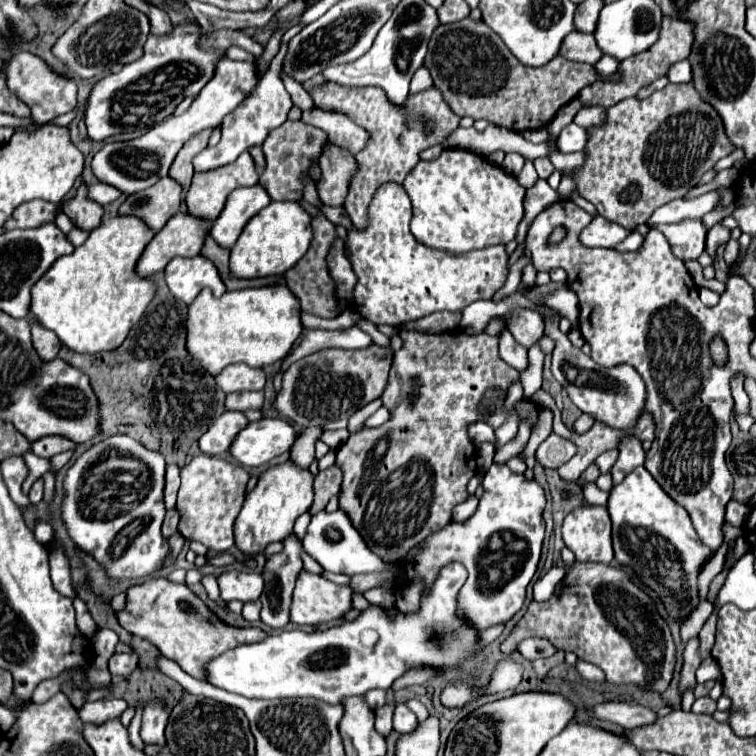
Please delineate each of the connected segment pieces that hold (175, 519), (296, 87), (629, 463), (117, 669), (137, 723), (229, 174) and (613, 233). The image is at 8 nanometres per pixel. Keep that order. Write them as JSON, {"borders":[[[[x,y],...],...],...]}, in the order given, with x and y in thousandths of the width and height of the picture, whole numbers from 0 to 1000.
{"borders":[[[[233,671],[222,675],[214,693],[214,706],[224,712],[228,706],[235,704],[234,697],[238,689],[238,681]]],[[[372,94],[370,102],[381,123],[385,126],[388,138],[390,140],[394,140],[399,147],[415,142],[415,136],[411,127],[407,122],[405,122],[399,111],[392,108],[389,103],[378,99],[374,94]]],[[[836,577],[823,579],[817,595],[820,595],[820,603],[817,603],[812,619],[807,622],[812,640],[820,640],[825,635],[828,624],[833,624],[836,619],[852,614],[852,593],[844,579],[836,579]]],[[[172,862],[167,868],[148,868],[143,873],[143,886],[148,894],[153,894],[153,892],[172,894],[183,878],[185,878],[185,868],[180,862]]],[[[183,934],[179,940],[179,946],[169,960],[169,971],[173,984],[183,992],[190,991],[190,983],[185,975],[185,963],[188,954],[188,937]]],[[[328,201],[315,206],[312,214],[278,228],[257,230],[254,246],[246,254],[249,280],[272,291],[286,291],[299,270],[307,251],[317,246],[341,243],[344,230],[339,228],[336,212]]],[[[788,286],[770,307],[767,317],[775,328],[812,328],[817,320],[823,320],[833,307],[823,302],[815,294],[807,294],[796,286]]]]}

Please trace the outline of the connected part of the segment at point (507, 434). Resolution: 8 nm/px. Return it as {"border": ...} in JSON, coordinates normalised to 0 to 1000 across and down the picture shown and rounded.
{"border":[[[677,548],[669,556],[669,561],[664,566],[655,569],[656,577],[656,593],[664,591],[668,586],[675,583],[685,571],[685,552],[683,548]]]}

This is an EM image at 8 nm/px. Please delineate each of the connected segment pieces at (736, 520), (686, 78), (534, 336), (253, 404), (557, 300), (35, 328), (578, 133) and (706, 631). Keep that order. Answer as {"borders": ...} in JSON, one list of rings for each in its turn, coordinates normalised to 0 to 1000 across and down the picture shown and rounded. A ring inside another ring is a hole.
{"borders":[[[[968,661],[968,664],[963,664],[963,669],[960,669],[960,688],[963,688],[968,696],[974,696],[974,698],[981,698],[981,696],[984,696],[989,680],[992,680],[992,672],[981,669],[981,664]]],[[[902,79],[897,85],[892,85],[884,95],[884,106],[892,108],[892,111],[899,111],[899,108],[913,108],[913,101],[915,101],[915,90],[913,90],[913,82],[910,79]]],[[[680,410],[675,423],[675,442],[688,458],[701,460],[720,442],[720,423],[706,410]]],[[[307,519],[299,524],[299,542],[325,545],[328,540],[344,542],[349,532],[349,519]]],[[[738,381],[738,386],[730,386],[728,392],[720,392],[720,402],[751,421],[754,426],[765,423],[765,394],[751,381]]],[[[42,426],[40,434],[42,434],[42,452],[45,452],[50,471],[61,479],[71,476],[79,463],[77,444],[71,444],[71,439],[66,439],[63,434],[56,434],[50,426]]],[[[751,164],[741,180],[738,180],[738,196],[741,201],[765,201],[765,198],[772,198],[778,188],[778,172],[765,167],[765,164]]],[[[942,812],[937,820],[934,820],[934,825],[929,828],[929,833],[926,833],[926,839],[923,839],[923,844],[926,844],[926,862],[929,862],[929,870],[934,873],[934,870],[939,870],[939,860],[942,860],[942,854],[944,854],[944,828],[947,828],[947,812]]]]}

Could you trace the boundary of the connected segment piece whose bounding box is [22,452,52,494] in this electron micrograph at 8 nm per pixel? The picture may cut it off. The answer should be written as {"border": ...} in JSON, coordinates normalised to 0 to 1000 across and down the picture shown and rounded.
{"border":[[[34,598],[34,601],[32,601],[32,611],[34,611],[34,616],[37,616],[37,630],[34,630],[32,640],[29,640],[29,648],[32,648],[32,653],[37,653],[40,643],[45,640],[48,632],[58,630],[61,624],[69,624],[69,614],[66,614],[63,608],[58,608],[58,606],[45,603],[42,598]]]}

